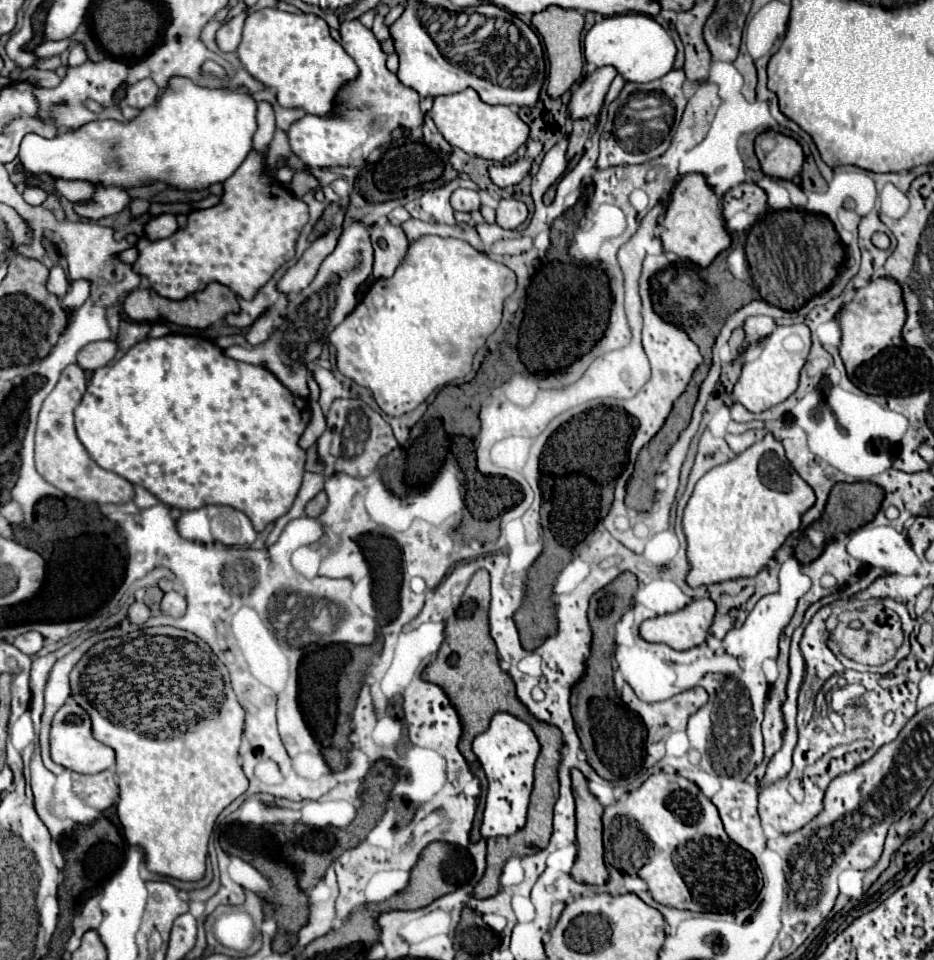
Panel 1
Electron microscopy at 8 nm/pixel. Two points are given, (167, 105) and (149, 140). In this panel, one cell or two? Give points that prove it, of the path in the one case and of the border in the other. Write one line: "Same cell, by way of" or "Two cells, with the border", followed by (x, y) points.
Same cell, by way of (147, 134)

